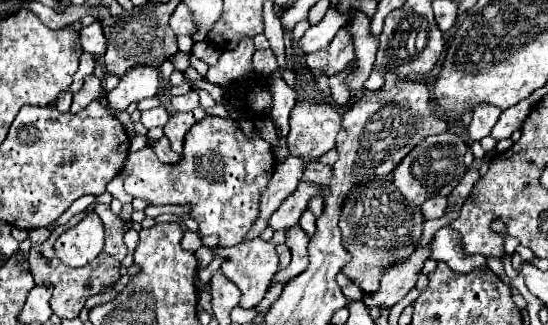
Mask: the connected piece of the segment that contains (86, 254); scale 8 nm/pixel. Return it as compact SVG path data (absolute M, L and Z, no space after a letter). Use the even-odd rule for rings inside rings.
M91 212L55 242L55 256L67 266L85 266L103 250L103 222Z

